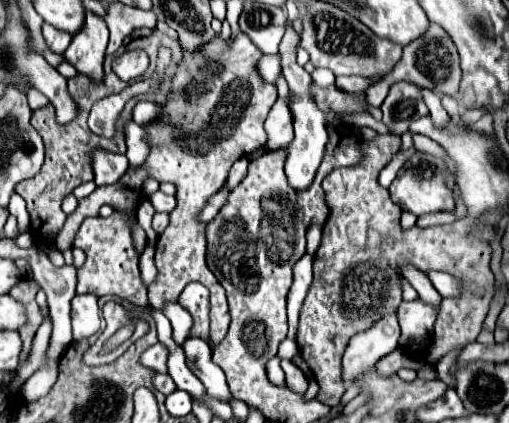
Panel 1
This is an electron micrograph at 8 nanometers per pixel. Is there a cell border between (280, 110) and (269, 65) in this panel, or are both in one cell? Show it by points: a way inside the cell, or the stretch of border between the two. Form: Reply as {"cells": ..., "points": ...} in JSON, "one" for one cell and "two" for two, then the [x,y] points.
{"cells":"two","points":[[275,84],[277,82],[277,79],[279,78],[279,75],[282,74]]}

